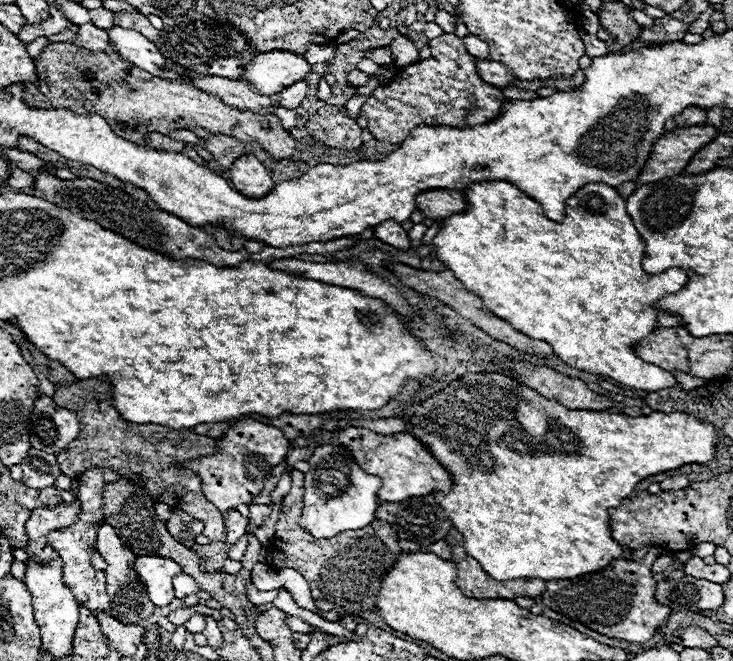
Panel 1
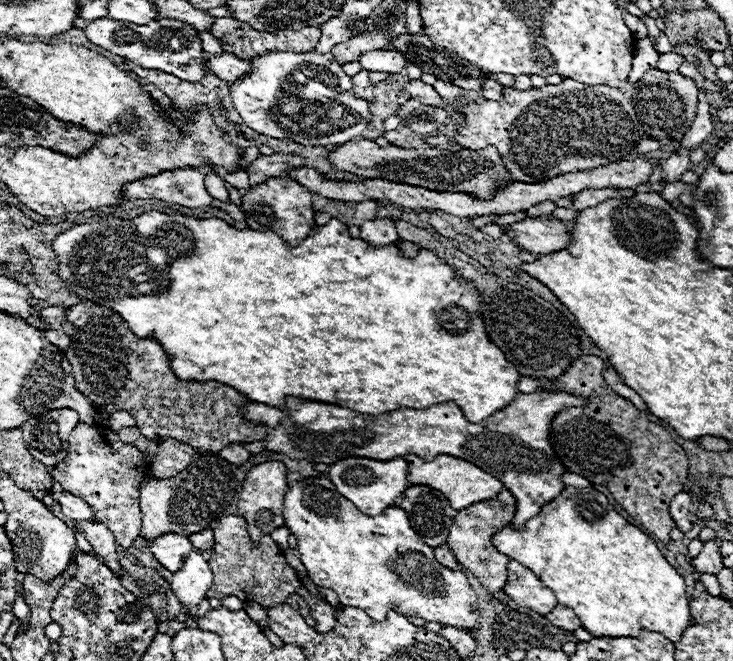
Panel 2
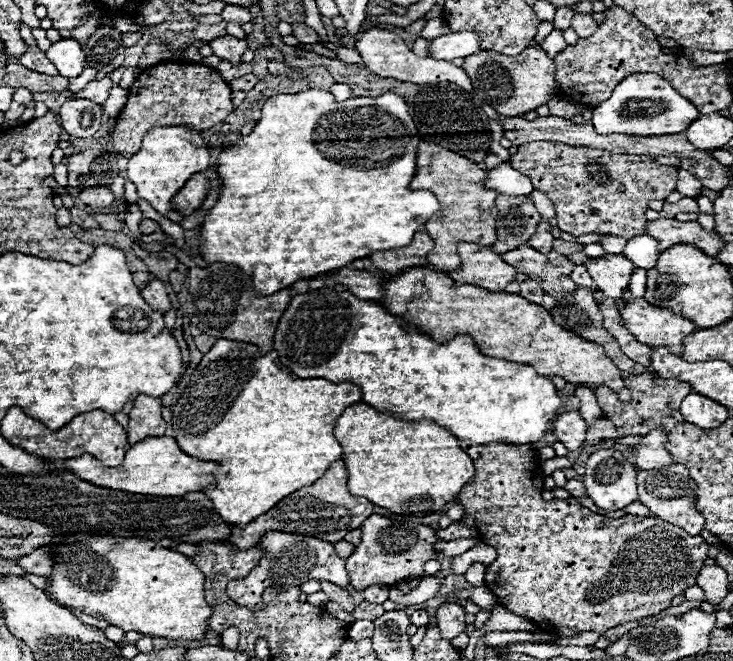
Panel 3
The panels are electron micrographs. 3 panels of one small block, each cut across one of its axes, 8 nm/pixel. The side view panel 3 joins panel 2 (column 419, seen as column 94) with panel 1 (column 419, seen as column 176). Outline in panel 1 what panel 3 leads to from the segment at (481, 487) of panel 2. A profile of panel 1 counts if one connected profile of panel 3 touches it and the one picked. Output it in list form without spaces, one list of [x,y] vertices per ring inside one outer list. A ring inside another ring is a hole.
[[[348,426],[344,430],[336,430],[336,442],[350,450],[352,458],[360,464],[360,468],[368,474],[380,476],[382,486],[378,490],[380,502],[400,502],[410,496],[424,496],[434,490],[448,492],[452,486],[450,474],[432,458],[432,454],[410,434],[390,434],[382,436],[376,432],[370,432],[366,428],[354,428]]]

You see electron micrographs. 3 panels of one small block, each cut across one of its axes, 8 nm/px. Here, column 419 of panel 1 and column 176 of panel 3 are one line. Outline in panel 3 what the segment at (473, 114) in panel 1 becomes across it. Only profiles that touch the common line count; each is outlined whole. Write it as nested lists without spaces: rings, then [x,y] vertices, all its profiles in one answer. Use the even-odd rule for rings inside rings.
[[[165,60],[149,67],[136,78],[128,90],[128,102],[118,114],[112,130],[112,142],[116,152],[130,158],[140,150],[142,138],[152,128],[162,126],[188,126],[198,132],[206,132],[234,110],[232,90],[222,76],[203,64]]]

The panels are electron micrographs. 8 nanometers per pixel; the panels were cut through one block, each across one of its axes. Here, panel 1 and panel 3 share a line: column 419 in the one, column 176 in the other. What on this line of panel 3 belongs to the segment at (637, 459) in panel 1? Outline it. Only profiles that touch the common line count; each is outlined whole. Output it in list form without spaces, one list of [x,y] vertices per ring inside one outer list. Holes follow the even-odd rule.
[[[218,340],[212,350],[204,354],[200,366],[190,376],[188,388],[172,406],[172,430],[186,454],[220,462],[220,468],[214,472],[216,488],[210,486],[204,494],[214,502],[214,508],[226,522],[246,526],[288,494],[314,484],[330,468],[330,462],[342,458],[342,446],[334,438],[334,426],[340,414],[360,400],[362,390],[352,382],[334,384],[324,378],[296,378],[280,364],[276,350],[260,358],[250,358],[250,344]],[[192,424],[198,424],[198,434],[192,432]]]

